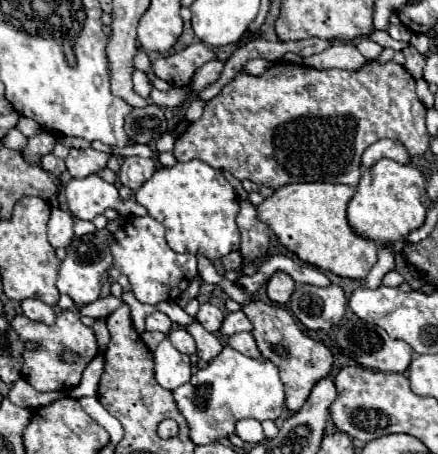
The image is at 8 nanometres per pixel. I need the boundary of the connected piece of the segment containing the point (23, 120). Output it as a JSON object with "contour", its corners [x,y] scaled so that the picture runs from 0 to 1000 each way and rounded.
{"contour":[[[43,258],[39,284],[43,284],[57,302],[75,302],[75,297],[84,297],[84,293],[94,289],[94,280],[89,280],[75,262],[66,262],[66,258]]]}

